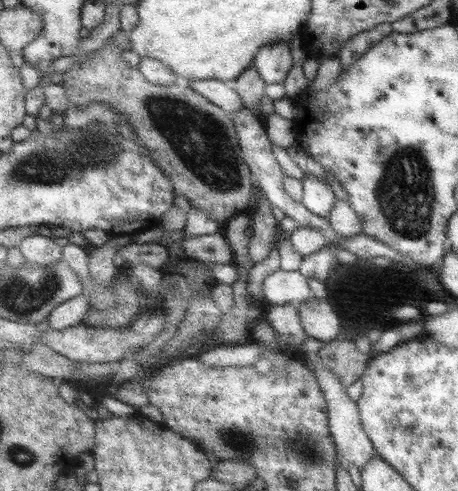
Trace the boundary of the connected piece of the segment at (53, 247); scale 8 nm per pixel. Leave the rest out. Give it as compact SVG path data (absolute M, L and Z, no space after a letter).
M36 234L27 237L20 246L27 260L42 265L56 265L64 259L64 247L58 245L54 238Z

